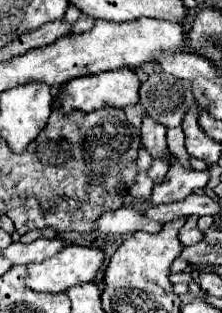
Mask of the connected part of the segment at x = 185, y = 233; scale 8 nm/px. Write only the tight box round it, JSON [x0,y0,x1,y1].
[179,216,203,246]

